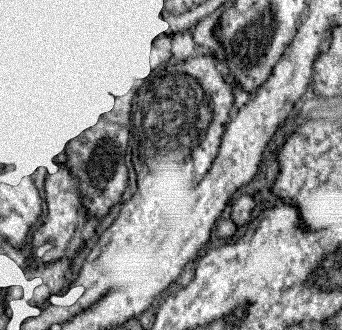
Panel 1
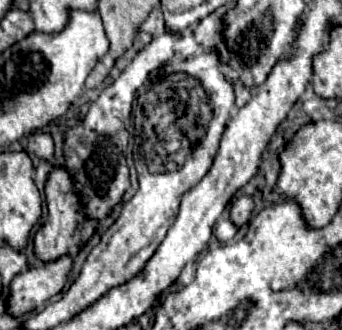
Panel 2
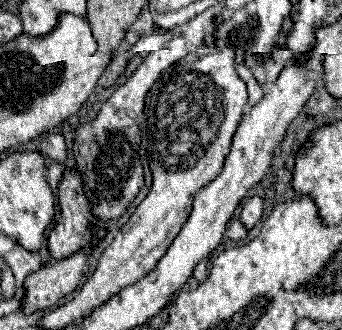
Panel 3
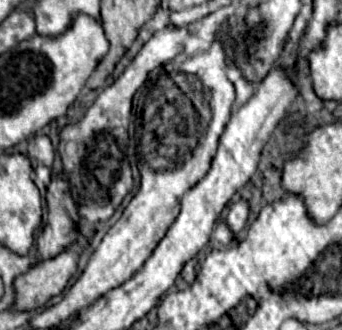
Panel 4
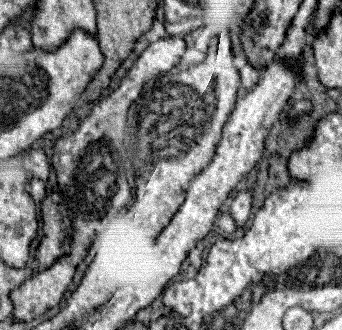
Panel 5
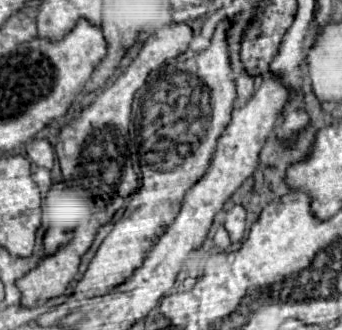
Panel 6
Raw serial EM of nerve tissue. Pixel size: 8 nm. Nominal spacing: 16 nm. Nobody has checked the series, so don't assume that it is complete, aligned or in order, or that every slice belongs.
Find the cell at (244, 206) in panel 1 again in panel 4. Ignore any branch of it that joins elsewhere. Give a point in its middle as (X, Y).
(238, 215)

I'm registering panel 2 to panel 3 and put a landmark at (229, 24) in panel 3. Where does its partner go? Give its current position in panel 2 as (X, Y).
(242, 23)

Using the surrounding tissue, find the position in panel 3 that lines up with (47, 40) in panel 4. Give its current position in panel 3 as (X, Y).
(34, 41)

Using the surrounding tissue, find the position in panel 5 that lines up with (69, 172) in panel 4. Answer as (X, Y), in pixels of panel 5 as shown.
(64, 184)

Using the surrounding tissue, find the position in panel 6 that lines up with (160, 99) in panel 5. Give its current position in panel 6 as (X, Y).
(165, 87)

